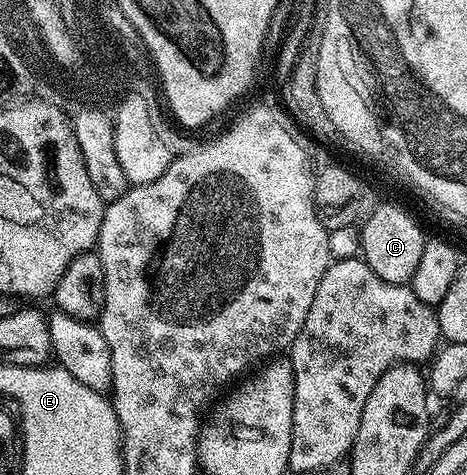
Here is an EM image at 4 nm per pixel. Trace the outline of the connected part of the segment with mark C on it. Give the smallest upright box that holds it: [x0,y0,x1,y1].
[359,204,426,284]

